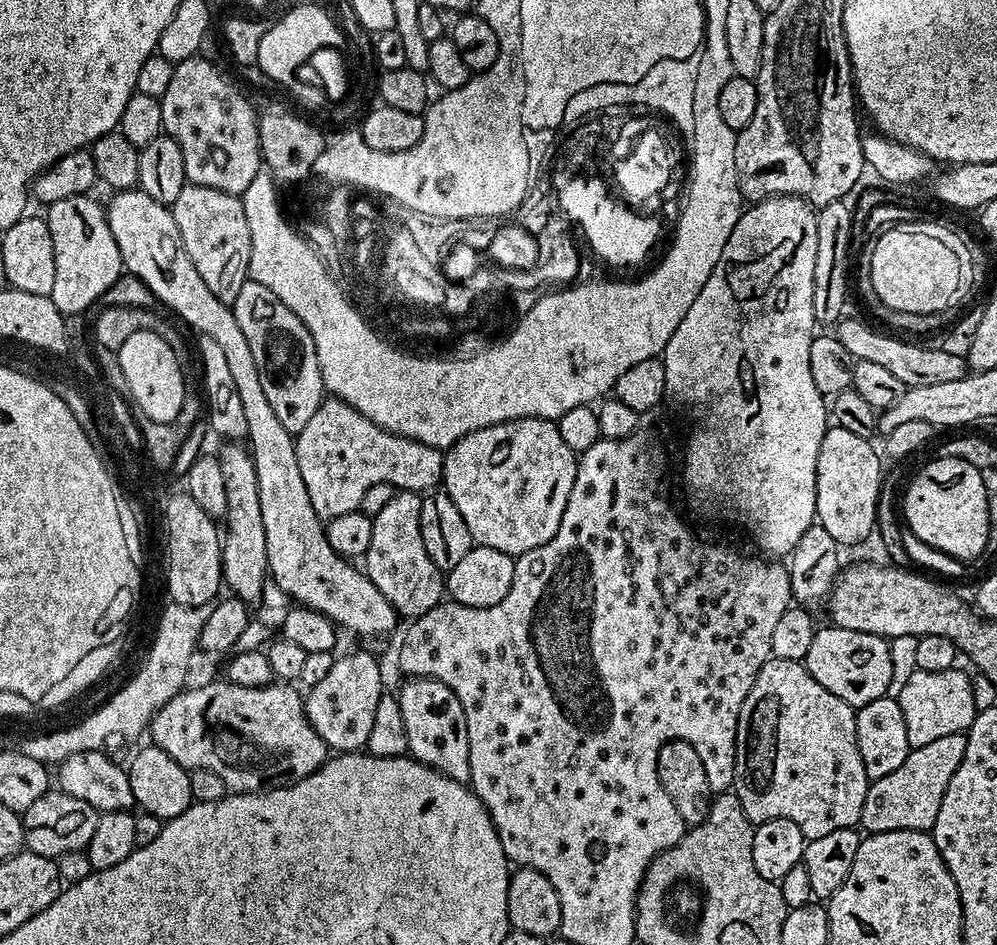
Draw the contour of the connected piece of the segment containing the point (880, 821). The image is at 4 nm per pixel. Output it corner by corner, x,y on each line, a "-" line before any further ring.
960,732
943,735
926,746
911,749
906,762
902,762
894,774
886,774
886,778
869,783
866,802
862,802
859,827
868,834
890,830
931,830
938,818
938,806
942,806
942,794
946,794
946,786
950,786
950,778
954,778
954,770
958,770
962,762
967,741
967,735

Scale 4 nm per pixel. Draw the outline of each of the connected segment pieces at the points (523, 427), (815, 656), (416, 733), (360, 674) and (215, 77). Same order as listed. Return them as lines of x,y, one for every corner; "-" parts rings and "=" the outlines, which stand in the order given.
527,416
474,430
454,442
444,452
442,488
454,506
458,506
462,522
466,522
473,541
479,547
502,550
507,556
515,558
554,538
558,522
562,522
570,490
574,490
577,463
577,453
572,452
566,442
562,442
557,421
=
835,626
817,627
814,642
810,642
810,650
802,661
808,672
830,694
842,698
851,708
857,709
866,706
866,702
874,702
878,698
889,695
892,684
892,652
888,649
889,641
882,636
866,634
858,630
846,630
=
413,676
403,681
398,691
402,706
402,722
406,722
408,752
412,759
438,770
443,776
454,778
460,784
471,781
470,738
466,734
466,714
462,702
441,680
432,676
=
370,653
337,655
322,682
307,689
304,709
314,730
333,753
358,752
367,745
370,730
374,727
374,714
378,711
378,698
385,692
380,664
=
200,59
183,60
176,65
174,78
170,78
170,86
160,100
164,132
172,136
178,146
182,146
182,162
186,162
188,183
210,186
214,190
229,192
231,196
240,196
262,170
258,112
210,61

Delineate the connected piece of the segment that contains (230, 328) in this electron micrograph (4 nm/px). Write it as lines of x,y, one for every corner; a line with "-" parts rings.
120,190
113,196
116,197
112,201
107,201
106,211
110,234
114,234
114,242
118,242
121,265
146,282
157,301
173,308
196,334
214,338
230,365
230,375
234,377
234,387
242,402
242,414
246,414
246,444
258,474
258,502
262,502
262,526
266,526
266,558
271,583
273,580
292,602
318,610
341,629
349,628
360,636
384,636
394,631
398,617
394,606
382,598
382,590
378,590
355,563
330,550
324,524
314,506
310,506
310,494
306,494
306,482
302,482
302,470
298,470
293,433
278,422
278,414
274,414
274,406
270,406
262,390
258,366
246,343
246,334
242,334
242,326
238,326
238,318
231,307
218,302
206,282
198,278
198,270
180,241
171,207
154,202
150,194
139,190

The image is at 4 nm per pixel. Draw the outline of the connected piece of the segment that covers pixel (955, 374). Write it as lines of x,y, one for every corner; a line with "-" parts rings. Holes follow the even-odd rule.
844,318
835,325
834,334
846,346
846,350
856,360
874,362
890,370
905,386
935,386
941,382
954,382
966,374
965,357
948,354
941,346
934,348
923,348
920,344
911,344
911,339
901,338
896,334
889,334
887,331
875,332
868,324
860,320
848,320
-
892,335
892,336
887,336

